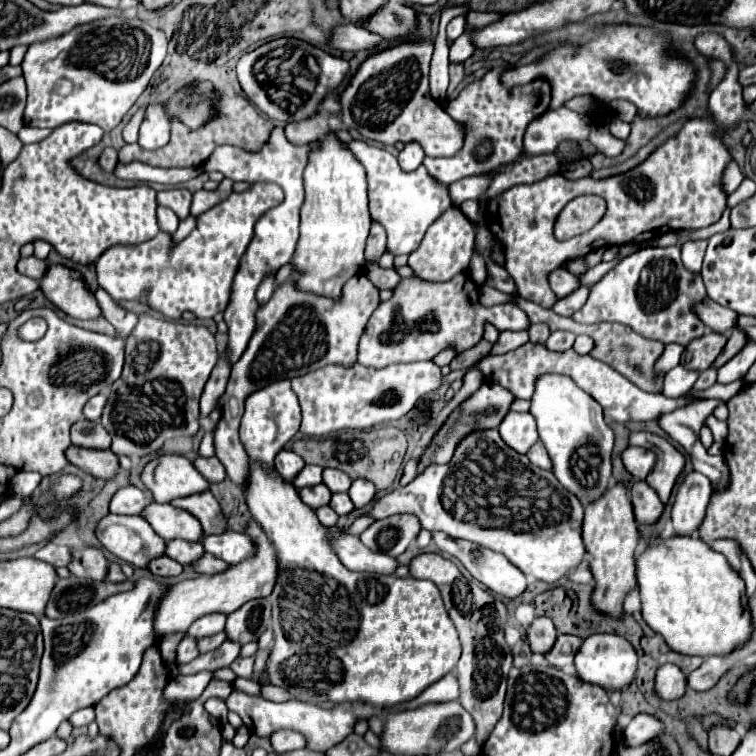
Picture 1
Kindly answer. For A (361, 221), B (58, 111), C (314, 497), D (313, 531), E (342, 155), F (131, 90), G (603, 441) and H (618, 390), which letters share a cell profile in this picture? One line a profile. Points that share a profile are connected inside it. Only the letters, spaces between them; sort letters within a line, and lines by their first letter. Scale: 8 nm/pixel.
A E
B F
C
D
G
H

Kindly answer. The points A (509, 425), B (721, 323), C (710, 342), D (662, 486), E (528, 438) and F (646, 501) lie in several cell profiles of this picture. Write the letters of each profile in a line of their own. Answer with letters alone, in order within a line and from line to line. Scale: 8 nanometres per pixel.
A E
B
C
D
F

